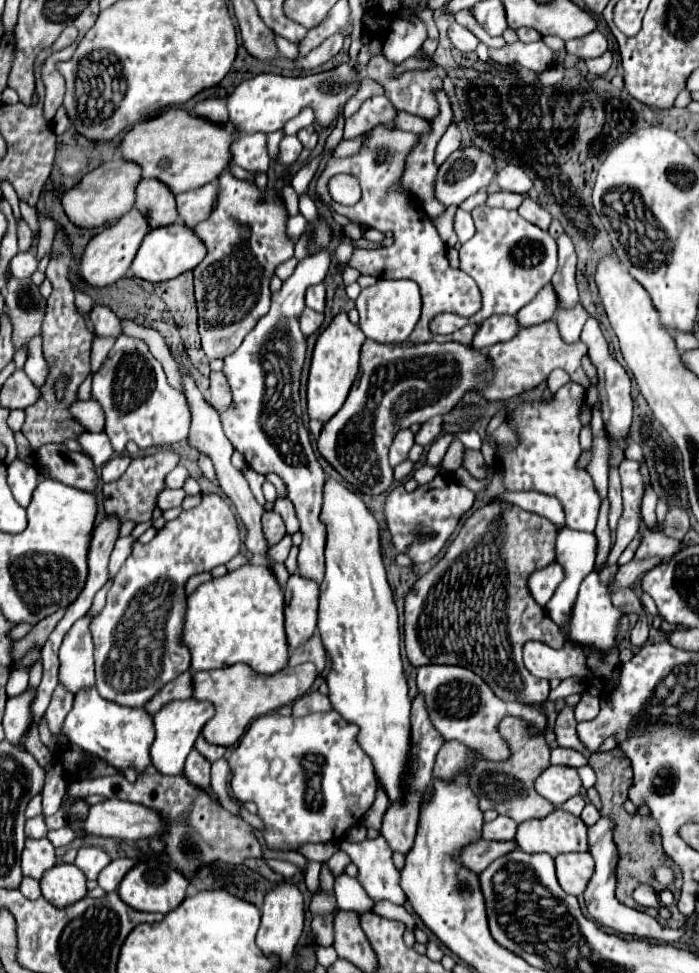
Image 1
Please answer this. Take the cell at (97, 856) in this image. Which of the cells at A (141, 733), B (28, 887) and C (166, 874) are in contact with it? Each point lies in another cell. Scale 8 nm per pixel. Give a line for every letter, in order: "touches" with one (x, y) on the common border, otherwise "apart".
A: apart
B: apart
C: apart

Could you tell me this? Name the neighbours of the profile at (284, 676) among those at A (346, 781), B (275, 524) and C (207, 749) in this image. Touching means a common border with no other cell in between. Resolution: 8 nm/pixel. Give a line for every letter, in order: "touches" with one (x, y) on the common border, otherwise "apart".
A: touches (252, 722)
B: apart
C: touches (212, 742)

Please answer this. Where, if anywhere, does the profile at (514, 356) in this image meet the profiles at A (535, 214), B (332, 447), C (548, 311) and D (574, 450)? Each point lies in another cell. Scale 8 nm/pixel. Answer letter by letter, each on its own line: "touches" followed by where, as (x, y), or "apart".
A: apart
B: touches (490, 370)
C: touches (536, 324)
D: touches (578, 383)

